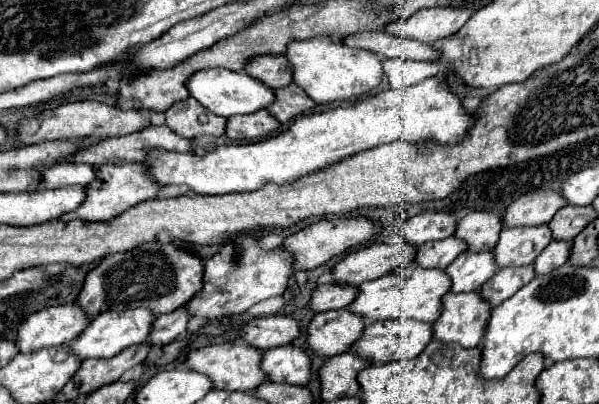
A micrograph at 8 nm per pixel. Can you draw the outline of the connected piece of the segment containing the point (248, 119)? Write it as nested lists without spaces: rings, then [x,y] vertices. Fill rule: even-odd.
[[[261,109],[251,115],[233,115],[227,119],[227,137],[229,139],[245,139],[245,141],[259,141],[273,133],[277,133],[281,123],[269,115],[267,109]]]

